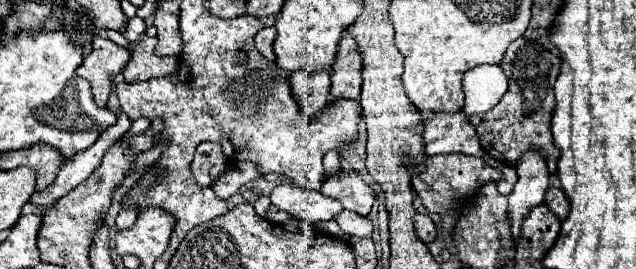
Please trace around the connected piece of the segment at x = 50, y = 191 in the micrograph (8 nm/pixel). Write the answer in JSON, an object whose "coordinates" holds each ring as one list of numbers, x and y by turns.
{"coordinates":[[120,111,120,113,116,113,116,117,118,117,118,121,114,125,110,125,106,131,102,131,98,141,94,145,90,145,90,149,78,151,74,157,64,159,54,183,46,191,34,193,30,201,40,207,50,207,54,201,62,199,66,193,70,193,74,187,78,187,100,165,106,149,110,149,110,145,114,145,114,141,118,141,132,125,132,121,128,119,126,113]]}

